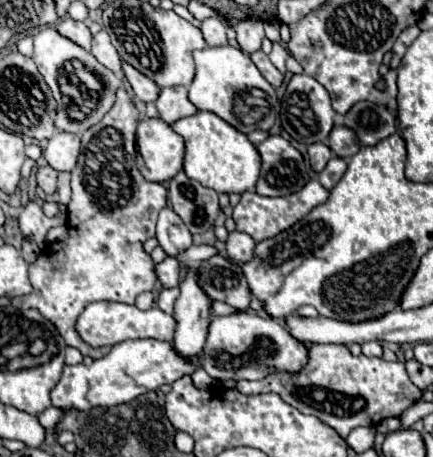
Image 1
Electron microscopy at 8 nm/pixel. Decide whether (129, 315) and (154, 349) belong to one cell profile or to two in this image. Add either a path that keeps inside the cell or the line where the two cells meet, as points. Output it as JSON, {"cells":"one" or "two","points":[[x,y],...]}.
{"cells":"two","points":[[110,347],[115,346],[115,344],[120,344],[121,342],[125,342],[125,340],[134,340],[141,338],[156,338],[157,340],[172,341]]}

